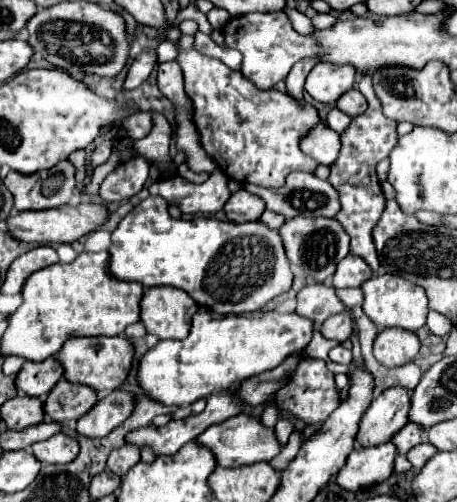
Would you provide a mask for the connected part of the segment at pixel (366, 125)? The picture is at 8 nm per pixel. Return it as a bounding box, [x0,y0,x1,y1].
[329,75,399,273]

